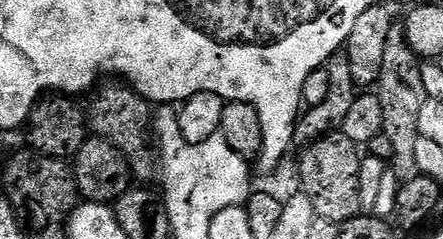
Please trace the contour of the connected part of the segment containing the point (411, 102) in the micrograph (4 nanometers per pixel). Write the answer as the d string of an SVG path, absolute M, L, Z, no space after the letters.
M394 26L387 34L387 46L383 46L383 70L376 85L376 95L381 98L383 106L383 135L391 141L393 159L391 169L398 181L409 180L417 172L415 160L415 142L421 137L419 130L419 110L426 102L422 61L413 53L405 37L404 27Z

